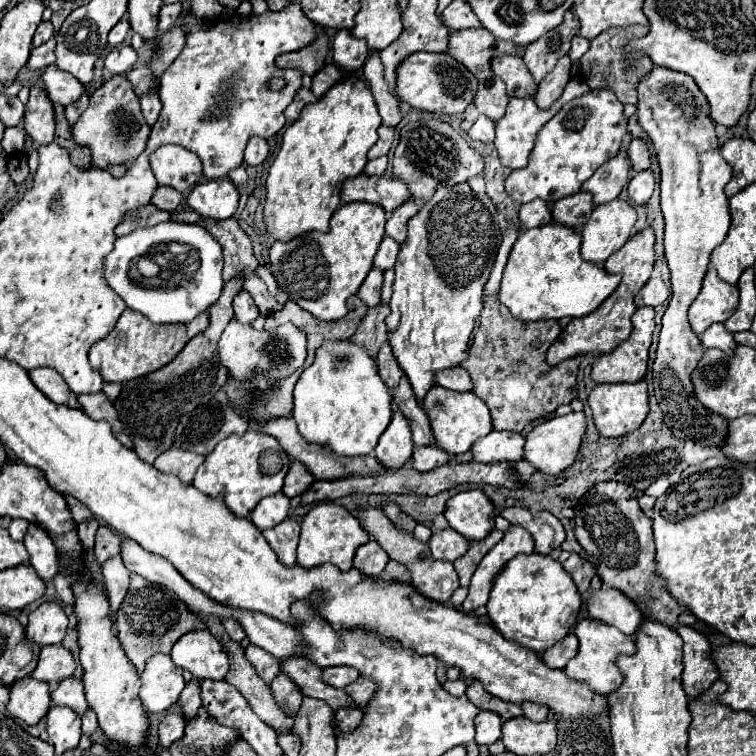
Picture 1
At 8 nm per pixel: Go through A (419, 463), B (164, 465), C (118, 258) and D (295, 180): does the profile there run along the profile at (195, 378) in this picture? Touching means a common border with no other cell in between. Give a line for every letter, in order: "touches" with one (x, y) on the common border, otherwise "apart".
A: apart
B: touches (161, 453)
C: touches (218, 298)
D: apart

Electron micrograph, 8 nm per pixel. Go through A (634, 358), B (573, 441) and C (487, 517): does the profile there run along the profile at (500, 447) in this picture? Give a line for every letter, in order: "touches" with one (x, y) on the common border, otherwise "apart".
A: apart
B: touches (524, 446)
C: apart

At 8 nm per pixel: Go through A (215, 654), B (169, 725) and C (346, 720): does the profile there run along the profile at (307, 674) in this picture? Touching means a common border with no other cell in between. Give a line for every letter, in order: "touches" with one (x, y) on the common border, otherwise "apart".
A: apart
B: apart
C: touches (346, 707)

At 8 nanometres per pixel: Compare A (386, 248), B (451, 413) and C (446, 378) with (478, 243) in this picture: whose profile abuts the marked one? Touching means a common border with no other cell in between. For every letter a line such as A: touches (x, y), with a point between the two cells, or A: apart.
A: touches (397, 255)
B: touches (426, 394)
C: touches (442, 370)

